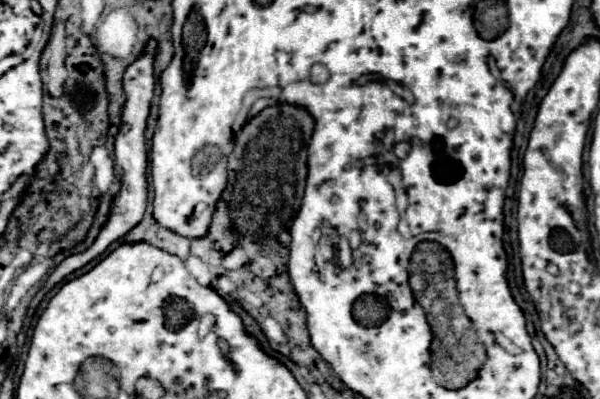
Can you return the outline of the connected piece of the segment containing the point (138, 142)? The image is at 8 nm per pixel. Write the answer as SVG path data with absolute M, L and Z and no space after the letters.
M149 39L141 57L137 57L125 71L123 75L123 87L125 87L125 95L127 95L127 101L125 101L125 107L123 107L123 115L121 115L121 129L117 133L117 139L115 139L115 159L117 159L117 165L123 169L121 173L121 179L125 181L125 189L121 189L115 197L115 205L123 205L123 213L111 213L109 221L105 223L105 227L101 229L97 241L83 253L75 253L75 255L69 255L61 265L57 265L53 269L53 273L49 275L49 279L45 281L45 285L39 289L39 293L35 295L31 307L29 307L29 317L33 317L35 309L39 307L39 303L43 301L43 297L63 279L67 277L69 273L81 269L83 265L87 265L91 259L95 259L97 255L101 255L113 241L121 239L123 235L127 235L145 215L145 209L148 204L148 191L147 191L147 167L148 167L148 150L145 144L145 129L147 129L147 117L149 117L149 107L151 107L151 99L153 99L153 93L155 93L155 75L153 75L153 61L155 61L155 53L157 53L157 41L155 39Z

